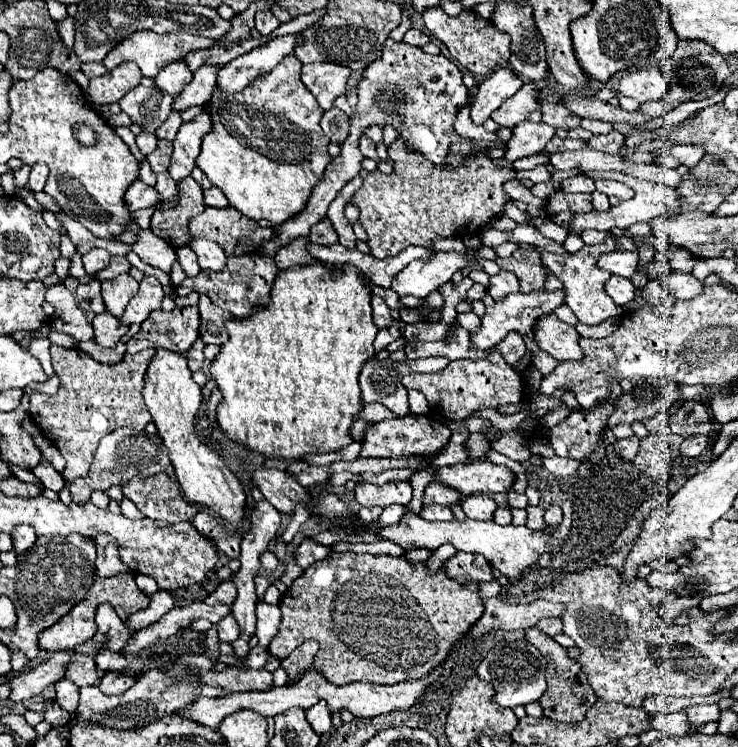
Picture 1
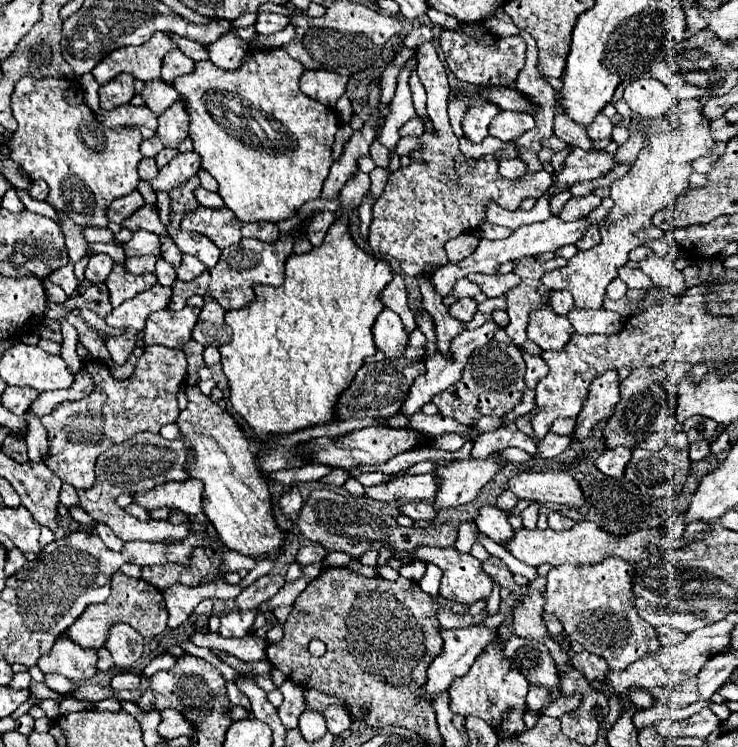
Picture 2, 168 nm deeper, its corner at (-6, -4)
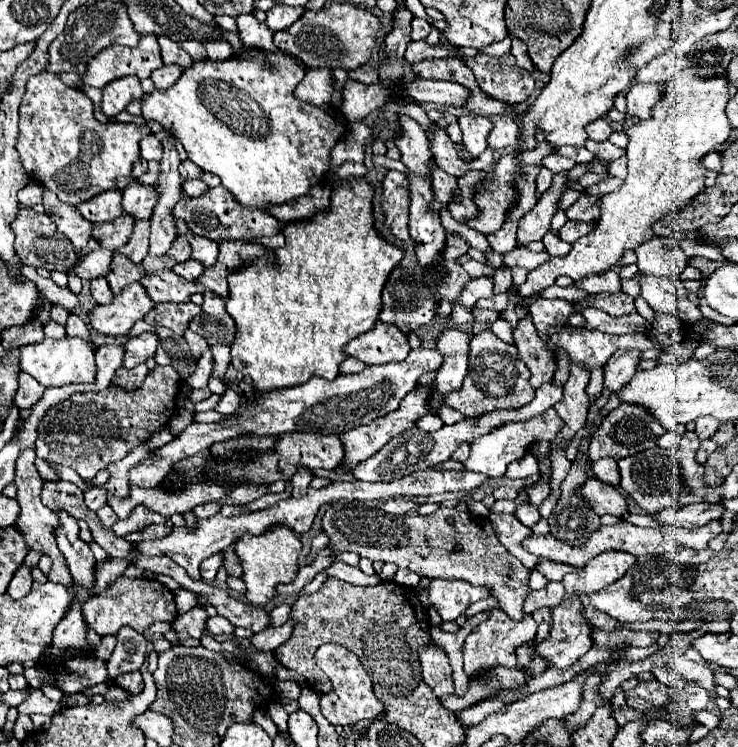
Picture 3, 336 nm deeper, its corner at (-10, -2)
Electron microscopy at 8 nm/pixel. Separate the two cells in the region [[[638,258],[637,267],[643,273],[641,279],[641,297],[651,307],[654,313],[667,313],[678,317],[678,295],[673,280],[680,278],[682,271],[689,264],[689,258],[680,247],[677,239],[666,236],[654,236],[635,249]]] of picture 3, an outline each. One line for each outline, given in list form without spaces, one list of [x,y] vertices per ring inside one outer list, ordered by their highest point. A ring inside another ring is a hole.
[[[654,236],[635,249],[639,272],[657,277],[680,278],[689,264],[689,258],[680,247],[677,239],[666,236]]]
[[[645,275],[641,279],[641,297],[654,313],[667,313],[678,317],[678,295],[673,279]]]

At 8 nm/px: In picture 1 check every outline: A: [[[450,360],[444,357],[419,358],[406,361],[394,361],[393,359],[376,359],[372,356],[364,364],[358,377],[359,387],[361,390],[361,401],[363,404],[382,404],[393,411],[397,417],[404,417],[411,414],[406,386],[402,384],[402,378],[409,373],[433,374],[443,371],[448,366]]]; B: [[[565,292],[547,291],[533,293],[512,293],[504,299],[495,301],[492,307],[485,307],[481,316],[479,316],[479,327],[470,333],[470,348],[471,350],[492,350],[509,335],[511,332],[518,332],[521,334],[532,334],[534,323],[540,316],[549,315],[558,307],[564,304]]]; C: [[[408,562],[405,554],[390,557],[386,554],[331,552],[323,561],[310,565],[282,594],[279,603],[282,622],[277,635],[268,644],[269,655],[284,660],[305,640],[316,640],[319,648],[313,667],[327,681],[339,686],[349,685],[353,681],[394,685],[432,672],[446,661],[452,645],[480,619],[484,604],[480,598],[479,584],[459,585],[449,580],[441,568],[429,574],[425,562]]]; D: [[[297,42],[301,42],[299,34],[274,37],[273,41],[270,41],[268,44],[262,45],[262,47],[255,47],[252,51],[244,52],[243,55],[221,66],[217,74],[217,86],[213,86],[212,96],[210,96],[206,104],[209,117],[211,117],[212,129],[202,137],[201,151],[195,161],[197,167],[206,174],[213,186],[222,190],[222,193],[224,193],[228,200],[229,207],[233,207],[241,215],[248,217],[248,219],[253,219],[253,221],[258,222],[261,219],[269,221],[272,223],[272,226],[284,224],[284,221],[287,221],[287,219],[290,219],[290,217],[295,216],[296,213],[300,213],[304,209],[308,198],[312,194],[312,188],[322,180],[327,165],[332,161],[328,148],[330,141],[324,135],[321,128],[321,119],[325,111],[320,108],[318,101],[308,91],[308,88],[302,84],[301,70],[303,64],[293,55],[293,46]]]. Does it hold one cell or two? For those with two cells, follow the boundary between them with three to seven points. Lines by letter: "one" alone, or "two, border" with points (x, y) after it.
A: one
B: one
C: one
D: two, border (292, 54), (286, 54), (266, 72), (256, 76), (235, 92), (226, 91), (217, 86)

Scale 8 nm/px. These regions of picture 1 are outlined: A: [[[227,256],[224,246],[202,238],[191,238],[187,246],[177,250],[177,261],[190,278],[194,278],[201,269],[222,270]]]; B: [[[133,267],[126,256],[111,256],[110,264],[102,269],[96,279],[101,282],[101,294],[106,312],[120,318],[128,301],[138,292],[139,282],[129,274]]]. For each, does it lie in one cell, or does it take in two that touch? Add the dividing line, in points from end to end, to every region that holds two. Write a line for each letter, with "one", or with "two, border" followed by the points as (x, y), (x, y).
A: two, border (186, 247), (196, 255), (197, 263), (201, 268)
B: two, border (128, 273), (118, 274), (113, 278), (105, 278), (100, 281)

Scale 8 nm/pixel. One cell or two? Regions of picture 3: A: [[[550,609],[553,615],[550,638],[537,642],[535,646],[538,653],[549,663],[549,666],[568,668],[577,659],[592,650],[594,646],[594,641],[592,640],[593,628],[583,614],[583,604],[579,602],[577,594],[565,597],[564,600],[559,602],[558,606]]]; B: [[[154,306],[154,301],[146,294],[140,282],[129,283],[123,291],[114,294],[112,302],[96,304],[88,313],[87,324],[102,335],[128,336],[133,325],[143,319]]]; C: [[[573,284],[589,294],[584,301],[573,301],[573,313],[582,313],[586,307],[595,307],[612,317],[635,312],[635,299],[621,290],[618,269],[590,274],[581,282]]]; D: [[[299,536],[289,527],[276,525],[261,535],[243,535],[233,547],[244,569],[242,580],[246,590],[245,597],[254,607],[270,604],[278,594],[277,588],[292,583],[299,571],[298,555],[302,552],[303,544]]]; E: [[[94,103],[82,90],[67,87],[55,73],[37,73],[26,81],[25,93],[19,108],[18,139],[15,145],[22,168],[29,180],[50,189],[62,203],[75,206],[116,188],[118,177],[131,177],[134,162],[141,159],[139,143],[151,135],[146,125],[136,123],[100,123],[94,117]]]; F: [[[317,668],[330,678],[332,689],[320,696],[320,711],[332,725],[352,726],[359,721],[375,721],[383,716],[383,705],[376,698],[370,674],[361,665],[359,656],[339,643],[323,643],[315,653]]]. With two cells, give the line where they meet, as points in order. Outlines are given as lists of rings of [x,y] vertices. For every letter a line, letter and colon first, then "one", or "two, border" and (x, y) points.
A: one
B: one
C: two, border (621, 290), (614, 293), (589, 294)
D: one
E: one
F: one

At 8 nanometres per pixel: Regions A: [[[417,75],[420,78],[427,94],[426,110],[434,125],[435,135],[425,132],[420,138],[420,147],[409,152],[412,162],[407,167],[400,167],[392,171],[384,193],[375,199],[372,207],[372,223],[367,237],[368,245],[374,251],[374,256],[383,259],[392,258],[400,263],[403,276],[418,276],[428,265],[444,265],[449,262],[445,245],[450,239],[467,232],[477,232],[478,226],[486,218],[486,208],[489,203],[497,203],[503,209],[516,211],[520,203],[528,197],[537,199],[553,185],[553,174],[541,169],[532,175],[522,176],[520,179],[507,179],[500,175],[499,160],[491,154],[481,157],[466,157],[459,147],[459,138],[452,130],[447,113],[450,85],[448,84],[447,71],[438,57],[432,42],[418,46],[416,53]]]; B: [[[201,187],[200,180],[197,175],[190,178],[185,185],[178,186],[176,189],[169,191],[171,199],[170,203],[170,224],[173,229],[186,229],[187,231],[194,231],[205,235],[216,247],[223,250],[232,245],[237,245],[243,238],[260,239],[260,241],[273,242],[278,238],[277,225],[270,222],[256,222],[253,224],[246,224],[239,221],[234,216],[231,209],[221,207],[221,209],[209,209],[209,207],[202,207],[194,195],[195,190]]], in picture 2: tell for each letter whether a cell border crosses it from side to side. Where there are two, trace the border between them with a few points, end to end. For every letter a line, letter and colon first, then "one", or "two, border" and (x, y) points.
A: one
B: two, border (201, 206), (190, 210), (182, 218), (181, 227)

